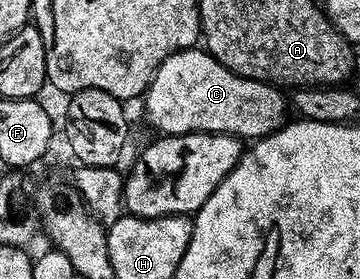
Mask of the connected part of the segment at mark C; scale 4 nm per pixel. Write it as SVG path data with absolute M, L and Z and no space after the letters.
M194 47L173 53L160 65L143 94L143 102L150 123L161 135L229 133L256 139L286 124L287 97L281 93L284 92L276 85L235 75L204 48Z

